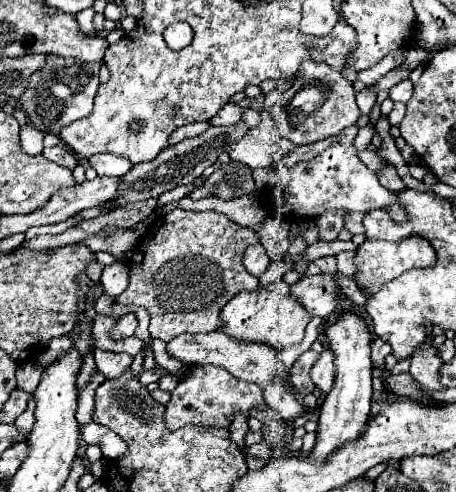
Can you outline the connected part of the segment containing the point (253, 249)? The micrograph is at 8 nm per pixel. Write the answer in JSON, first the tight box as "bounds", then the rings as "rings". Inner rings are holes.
{"bounds":[242,243,270,277],"rings":[[[254,243],[254,245],[246,247],[244,257],[242,257],[242,265],[246,267],[246,271],[250,271],[252,275],[260,277],[260,273],[266,271],[268,263],[270,263],[270,259],[266,255],[266,249],[260,243]]]}

